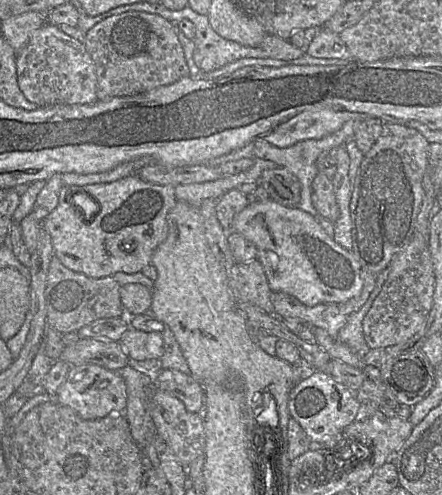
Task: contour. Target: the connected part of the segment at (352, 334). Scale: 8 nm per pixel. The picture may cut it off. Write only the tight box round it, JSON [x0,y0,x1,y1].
[338,264,390,354]

